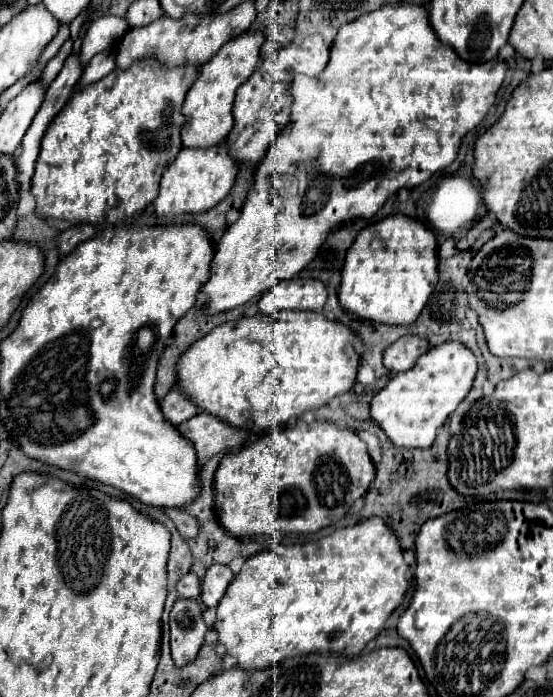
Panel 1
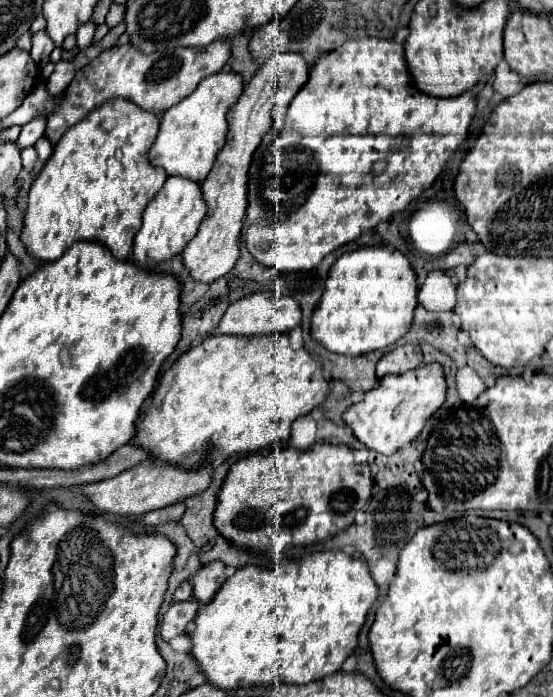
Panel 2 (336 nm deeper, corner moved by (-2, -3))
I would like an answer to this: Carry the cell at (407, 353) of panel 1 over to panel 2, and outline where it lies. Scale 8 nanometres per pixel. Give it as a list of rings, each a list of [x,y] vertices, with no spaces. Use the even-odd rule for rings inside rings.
[[[407,344],[407,346],[397,346],[395,350],[387,352],[379,362],[377,362],[377,378],[383,378],[387,374],[403,374],[411,368],[417,368],[423,360],[419,344]]]

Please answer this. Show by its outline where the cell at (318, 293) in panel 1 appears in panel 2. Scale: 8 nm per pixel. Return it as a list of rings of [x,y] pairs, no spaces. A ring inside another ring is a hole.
[[[259,292],[233,302],[219,320],[219,332],[229,336],[257,336],[257,334],[287,334],[301,322],[301,308],[293,298],[277,298],[271,292]]]

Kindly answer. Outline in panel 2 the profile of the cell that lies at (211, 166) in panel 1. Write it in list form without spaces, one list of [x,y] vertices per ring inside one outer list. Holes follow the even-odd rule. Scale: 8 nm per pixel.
[[[181,176],[167,178],[163,190],[149,202],[149,206],[143,212],[143,224],[135,236],[133,260],[141,268],[145,268],[143,258],[147,258],[151,264],[159,264],[181,254],[183,248],[189,244],[189,240],[193,240],[193,236],[197,234],[205,214],[207,214],[207,204],[201,196],[199,184]]]

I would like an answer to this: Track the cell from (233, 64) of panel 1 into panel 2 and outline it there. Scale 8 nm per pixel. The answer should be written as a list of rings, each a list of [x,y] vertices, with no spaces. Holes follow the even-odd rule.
[[[219,72],[205,78],[191,96],[185,96],[185,100],[177,102],[161,116],[159,134],[147,154],[149,162],[155,168],[163,168],[167,176],[183,176],[193,182],[203,182],[213,168],[217,152],[225,146],[229,132],[227,114],[241,92],[243,78],[235,72]]]

